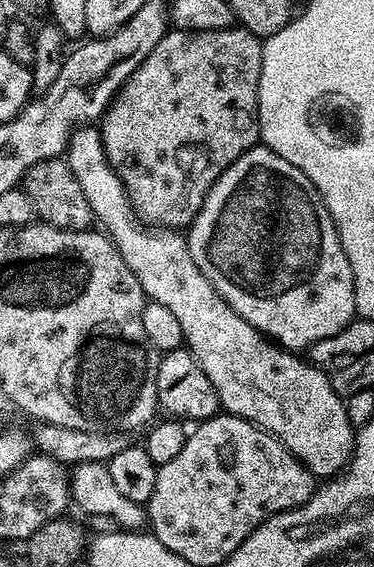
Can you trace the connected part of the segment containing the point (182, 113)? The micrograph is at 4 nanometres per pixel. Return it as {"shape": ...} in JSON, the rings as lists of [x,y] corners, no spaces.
{"shape":[[[173,28],[166,32],[163,40],[159,40],[159,44],[155,44],[155,48],[151,48],[147,60],[143,60],[143,64],[121,85],[121,90],[109,103],[108,110],[100,119],[99,129],[109,163],[112,164],[113,171],[121,178],[121,183],[129,194],[133,210],[142,222],[154,228],[184,231],[195,220],[199,208],[203,208],[203,200],[209,189],[215,184],[215,180],[219,180],[223,171],[231,164],[235,164],[235,160],[239,160],[239,156],[243,156],[243,152],[258,145],[261,129],[257,123],[257,89],[263,64],[262,45],[262,39],[256,38],[250,30],[244,28],[227,30],[178,30]]]}

